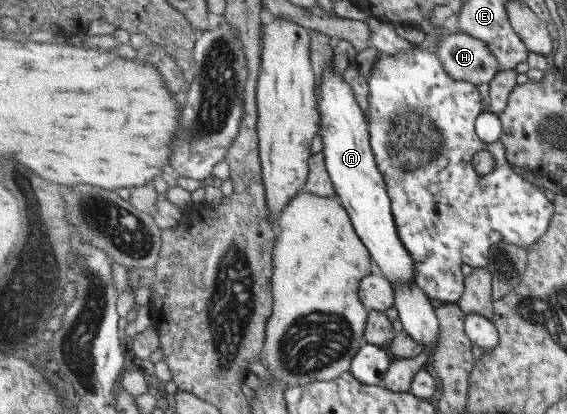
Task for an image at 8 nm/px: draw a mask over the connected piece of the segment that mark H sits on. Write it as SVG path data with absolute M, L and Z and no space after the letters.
M470 34L442 35L436 54L452 78L466 80L475 86L491 83L500 72L489 45Z

